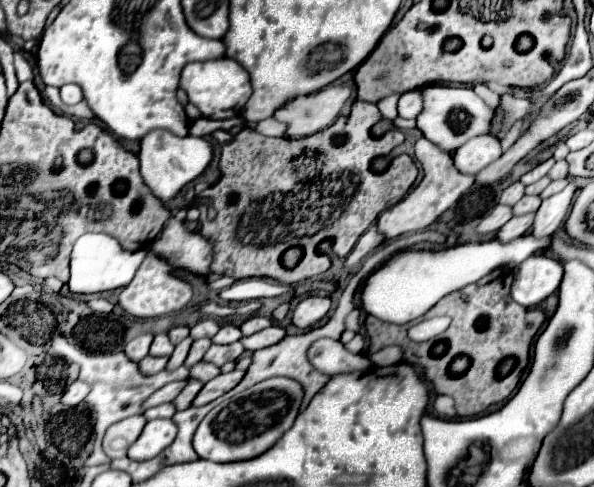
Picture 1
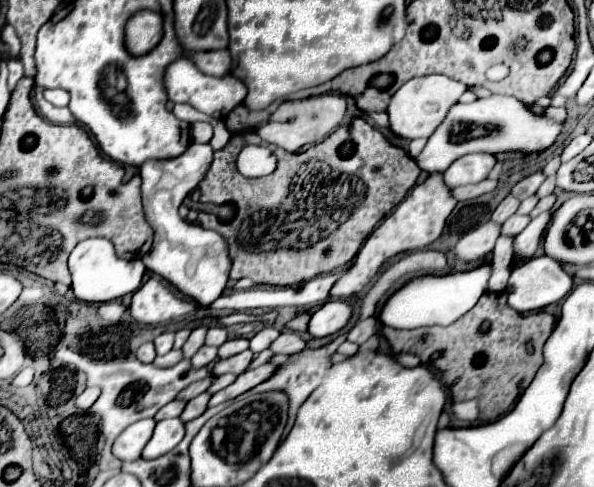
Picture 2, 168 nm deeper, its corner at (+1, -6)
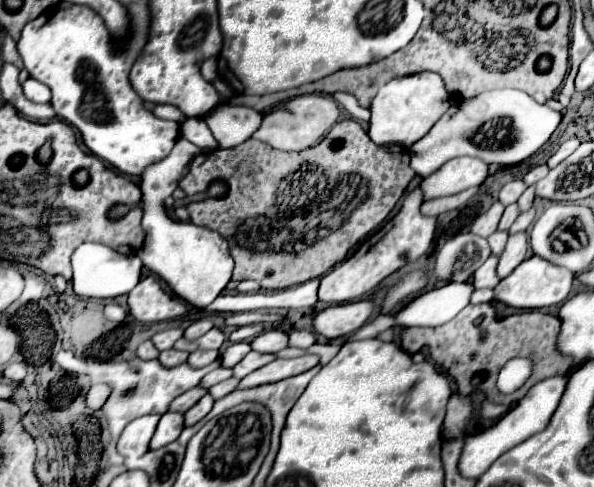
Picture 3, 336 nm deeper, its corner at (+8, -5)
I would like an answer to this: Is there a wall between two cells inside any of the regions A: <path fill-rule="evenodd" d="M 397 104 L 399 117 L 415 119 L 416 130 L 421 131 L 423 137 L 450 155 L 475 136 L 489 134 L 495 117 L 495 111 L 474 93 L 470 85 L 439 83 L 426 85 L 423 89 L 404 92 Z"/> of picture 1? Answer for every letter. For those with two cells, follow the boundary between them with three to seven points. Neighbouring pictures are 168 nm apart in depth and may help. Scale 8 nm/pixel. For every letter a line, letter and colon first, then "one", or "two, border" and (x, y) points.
A: two, border (422, 89), (423, 107), (416, 119)

